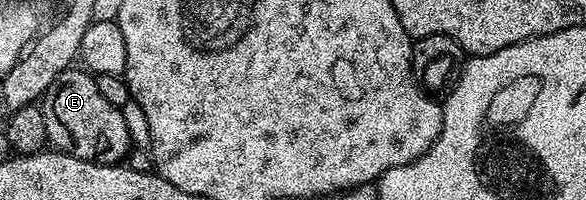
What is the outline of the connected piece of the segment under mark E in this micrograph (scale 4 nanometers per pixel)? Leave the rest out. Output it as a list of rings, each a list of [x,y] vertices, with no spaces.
[[[79,66],[67,68],[51,83],[51,89],[46,96],[42,97],[41,107],[48,141],[58,151],[67,152],[71,156],[88,160],[94,164],[119,164],[126,161],[127,153],[133,147],[133,141],[131,141],[131,128],[127,125],[126,118],[123,117],[124,109],[113,106],[113,102],[109,102],[101,94],[101,90],[97,90],[97,82],[92,73]]]

